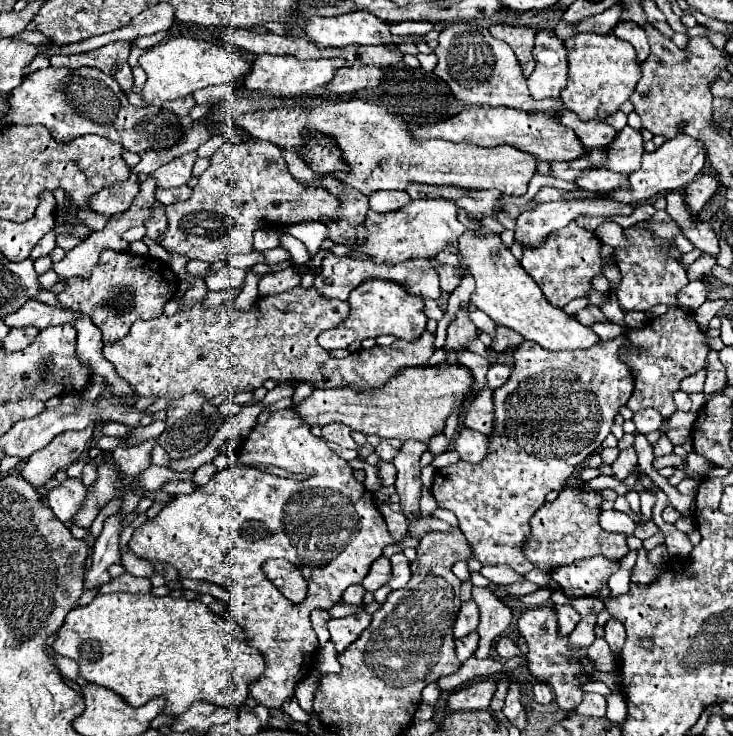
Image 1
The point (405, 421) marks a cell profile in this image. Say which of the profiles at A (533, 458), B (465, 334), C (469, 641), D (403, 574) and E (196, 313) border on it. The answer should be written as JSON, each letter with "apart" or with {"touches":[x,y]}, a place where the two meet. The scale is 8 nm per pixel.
{"A":"apart","B":{"touches":[449,365]},"C":"apart","D":"apart","E":{"touches":[368,390]}}

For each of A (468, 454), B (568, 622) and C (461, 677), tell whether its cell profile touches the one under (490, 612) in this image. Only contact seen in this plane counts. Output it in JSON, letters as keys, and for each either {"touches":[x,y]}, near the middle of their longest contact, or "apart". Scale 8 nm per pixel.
{"A":"apart","B":"apart","C":{"touches":[481,658]}}

